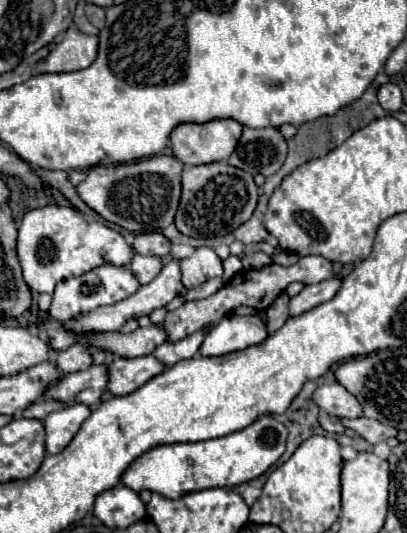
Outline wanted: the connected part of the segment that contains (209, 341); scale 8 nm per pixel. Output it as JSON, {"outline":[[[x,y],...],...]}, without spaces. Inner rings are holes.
{"outline":[[[231,313],[207,331],[199,351],[203,357],[221,357],[233,351],[243,351],[251,345],[259,345],[265,341],[265,337],[267,327],[259,315],[239,317]]]}

